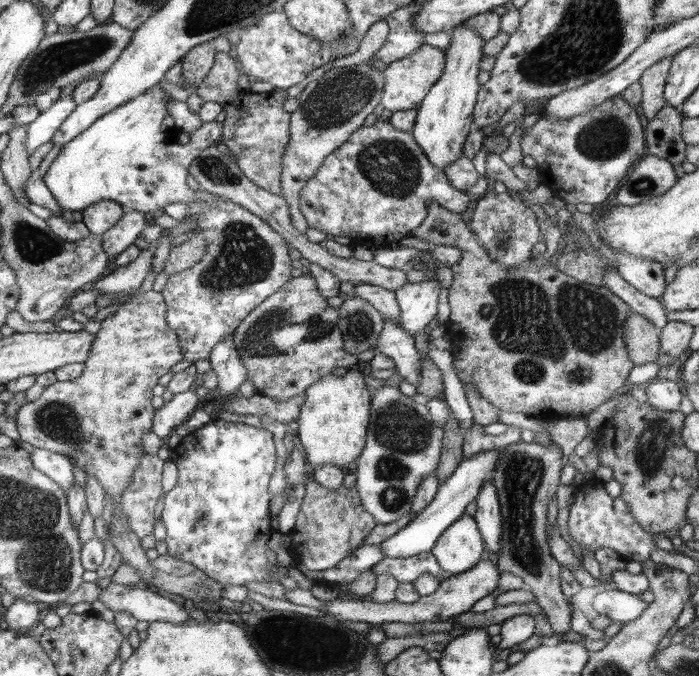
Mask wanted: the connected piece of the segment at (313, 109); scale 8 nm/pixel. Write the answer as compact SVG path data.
M368 62L359 65L332 68L318 80L307 84L297 97L298 110L291 113L291 142L283 155L282 192L285 198L292 225L301 233L308 230L309 224L301 213L301 191L323 162L340 146L351 138L351 135L363 127L368 114L382 102L386 76Z

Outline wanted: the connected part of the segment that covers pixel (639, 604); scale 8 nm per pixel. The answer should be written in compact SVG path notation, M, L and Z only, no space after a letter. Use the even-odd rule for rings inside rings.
M618 589L600 592L592 602L596 612L621 623L636 620L648 605L640 599L639 595L625 593Z

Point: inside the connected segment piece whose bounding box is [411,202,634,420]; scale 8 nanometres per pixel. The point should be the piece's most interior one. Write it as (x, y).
(536, 341)

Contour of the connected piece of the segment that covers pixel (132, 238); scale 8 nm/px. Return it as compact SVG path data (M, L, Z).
M124 210L121 220L102 234L104 252L108 256L118 256L128 247L141 243L141 232L146 227L146 218L143 212Z

